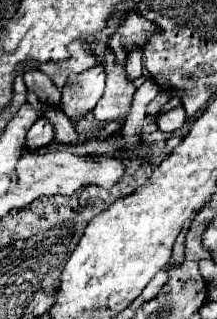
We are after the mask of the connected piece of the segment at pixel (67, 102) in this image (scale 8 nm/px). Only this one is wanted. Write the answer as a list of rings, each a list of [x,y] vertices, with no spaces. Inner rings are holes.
[[[94,66],[80,74],[70,74],[62,88],[62,110],[72,120],[80,120],[96,106],[104,92],[104,66]]]

